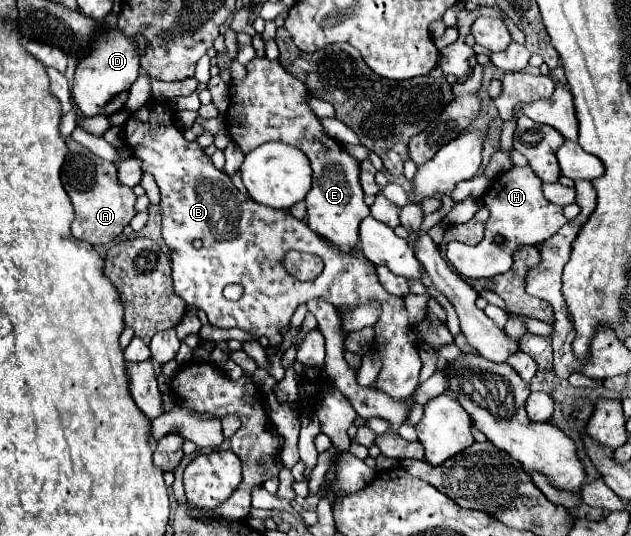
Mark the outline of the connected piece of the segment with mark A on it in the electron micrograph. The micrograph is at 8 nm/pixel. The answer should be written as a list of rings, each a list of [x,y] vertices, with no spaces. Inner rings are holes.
[[[72,136],[66,138],[66,144],[70,152],[62,166],[62,184],[76,210],[76,218],[72,222],[72,236],[92,246],[110,244],[136,216],[136,194],[132,192],[132,188],[118,182],[116,164],[98,158],[88,148],[80,146]]]

